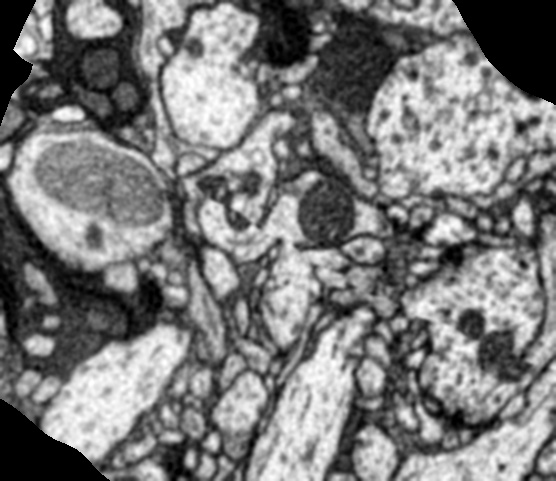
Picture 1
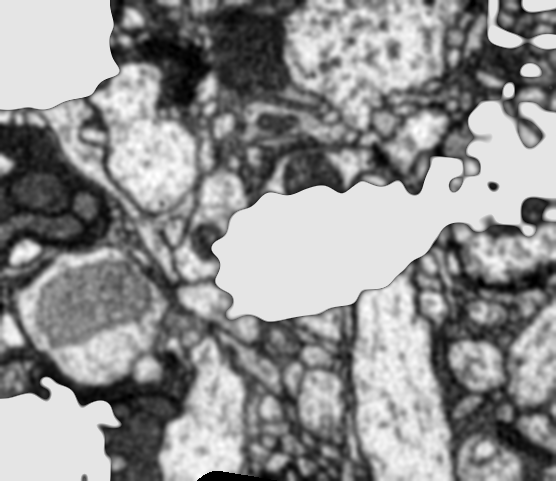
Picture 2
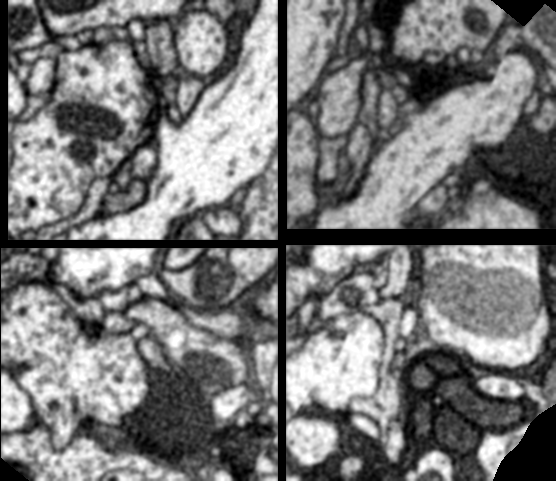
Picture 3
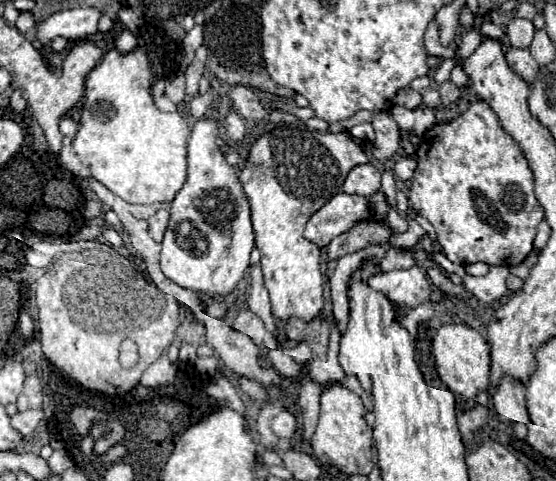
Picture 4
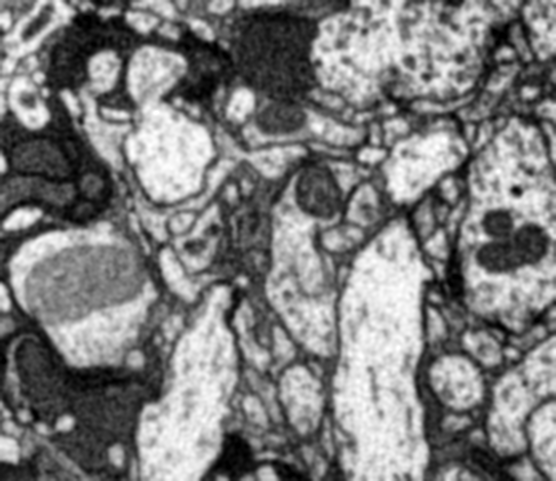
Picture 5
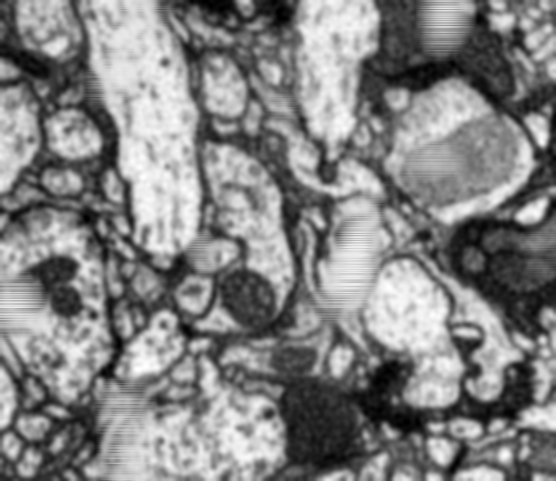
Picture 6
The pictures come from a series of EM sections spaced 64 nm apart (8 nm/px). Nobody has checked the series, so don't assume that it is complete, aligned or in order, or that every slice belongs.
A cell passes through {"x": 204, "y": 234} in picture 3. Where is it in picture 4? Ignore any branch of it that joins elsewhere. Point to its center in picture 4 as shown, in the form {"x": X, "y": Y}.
{"x": 365, "y": 181}

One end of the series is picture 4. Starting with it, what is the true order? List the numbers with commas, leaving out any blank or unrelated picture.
4, 1, 2, 6, 5, 3

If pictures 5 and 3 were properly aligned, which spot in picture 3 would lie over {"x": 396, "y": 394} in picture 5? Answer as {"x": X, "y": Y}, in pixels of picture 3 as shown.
{"x": 259, "y": 61}

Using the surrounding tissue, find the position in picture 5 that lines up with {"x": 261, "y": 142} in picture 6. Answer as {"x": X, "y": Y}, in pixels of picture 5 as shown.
{"x": 275, "y": 340}

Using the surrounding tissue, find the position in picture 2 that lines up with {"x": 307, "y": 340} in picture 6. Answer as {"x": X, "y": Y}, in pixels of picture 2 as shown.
{"x": 257, "y": 139}

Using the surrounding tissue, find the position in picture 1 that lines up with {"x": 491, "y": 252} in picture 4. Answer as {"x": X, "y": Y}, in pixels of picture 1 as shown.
{"x": 457, "y": 397}

